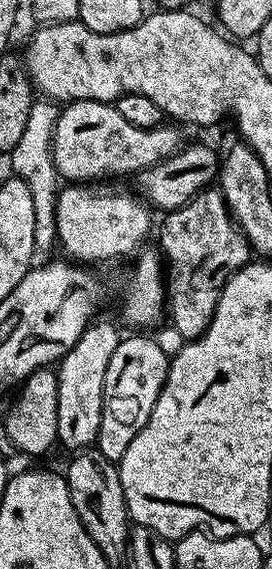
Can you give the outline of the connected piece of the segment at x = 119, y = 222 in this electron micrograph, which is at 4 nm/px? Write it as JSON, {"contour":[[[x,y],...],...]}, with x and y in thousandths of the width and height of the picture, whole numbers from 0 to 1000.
{"contour":[[[268,322],[221,334],[202,369],[213,429],[254,446],[243,450],[327,466],[342,459],[493,450],[555,399],[559,366],[507,341],[386,339],[327,329],[338,327]]]}

